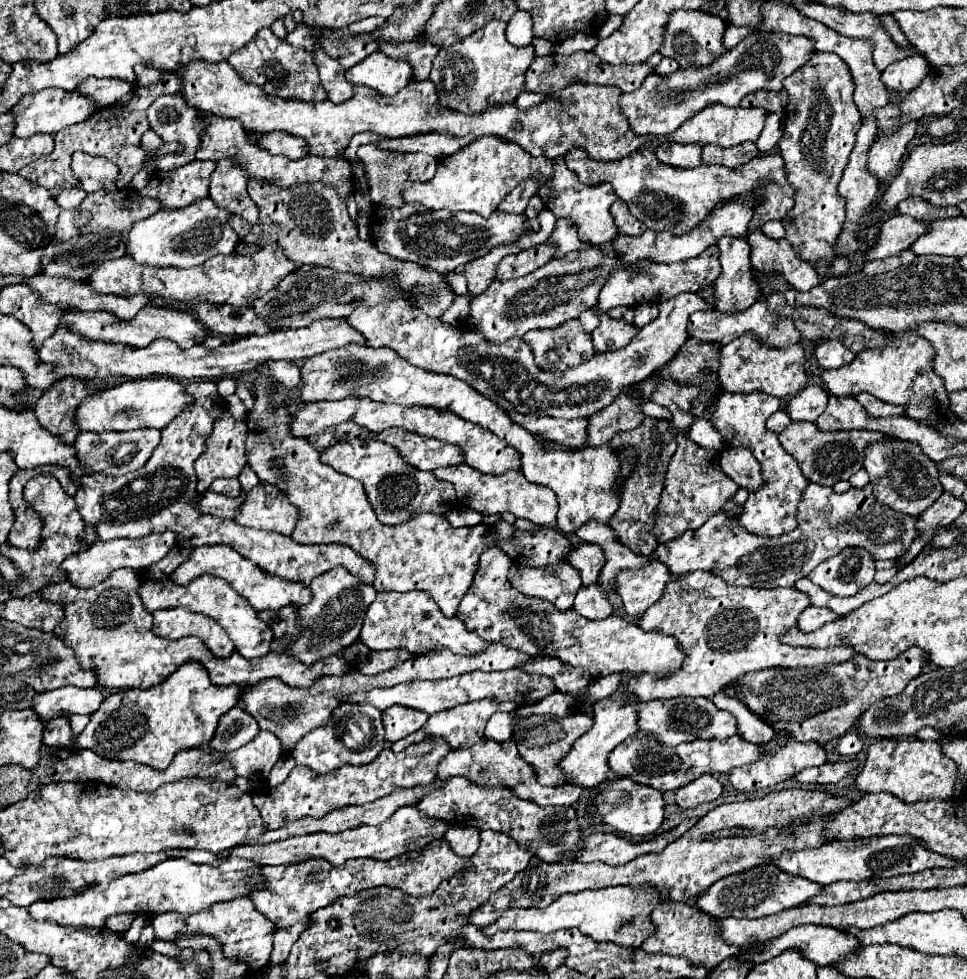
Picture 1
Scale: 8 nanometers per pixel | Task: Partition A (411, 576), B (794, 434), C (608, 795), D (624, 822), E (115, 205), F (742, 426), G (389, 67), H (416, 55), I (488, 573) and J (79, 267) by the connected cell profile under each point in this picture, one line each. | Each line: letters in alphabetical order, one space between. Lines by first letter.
A
B
C D
E J
F
G
H
I

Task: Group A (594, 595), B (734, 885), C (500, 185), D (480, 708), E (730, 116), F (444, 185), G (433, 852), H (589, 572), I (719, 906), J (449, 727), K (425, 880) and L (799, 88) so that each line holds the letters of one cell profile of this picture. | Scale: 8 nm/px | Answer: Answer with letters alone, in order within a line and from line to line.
A
B I
C F
D J
E
G K
H
L

